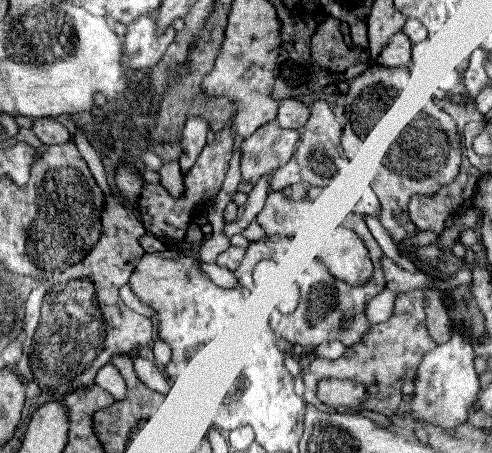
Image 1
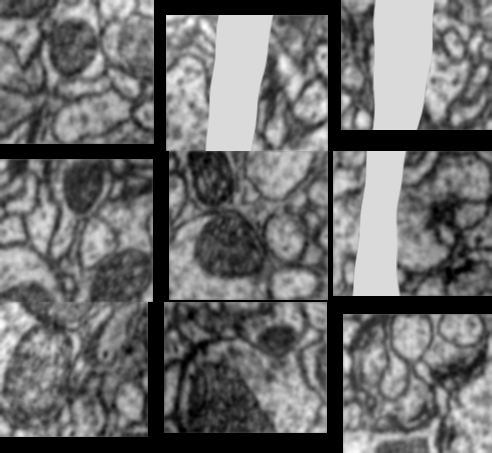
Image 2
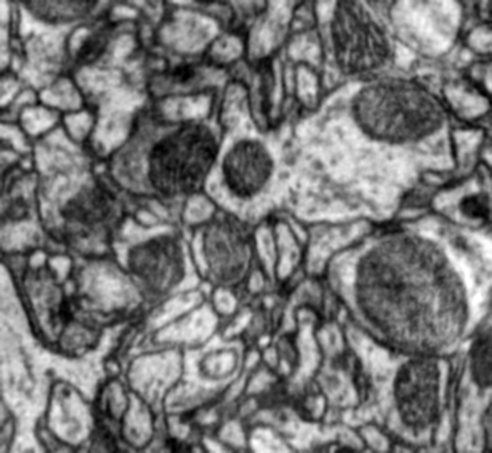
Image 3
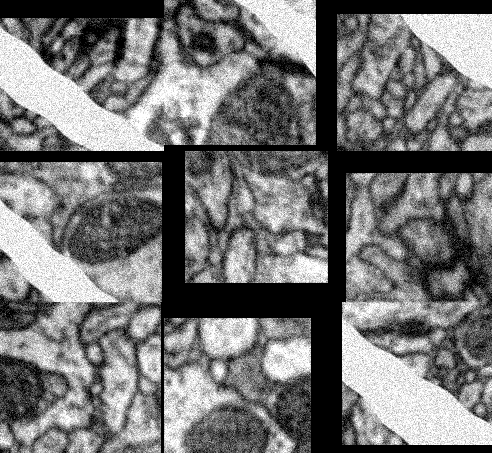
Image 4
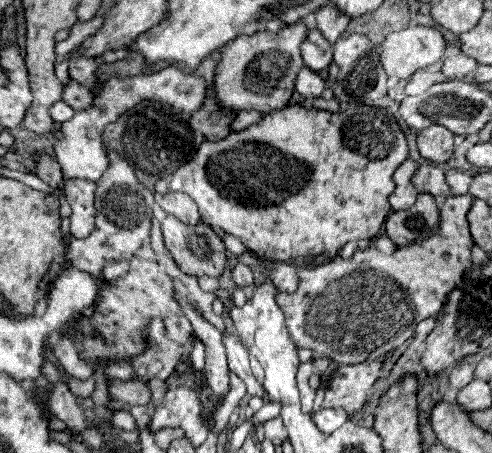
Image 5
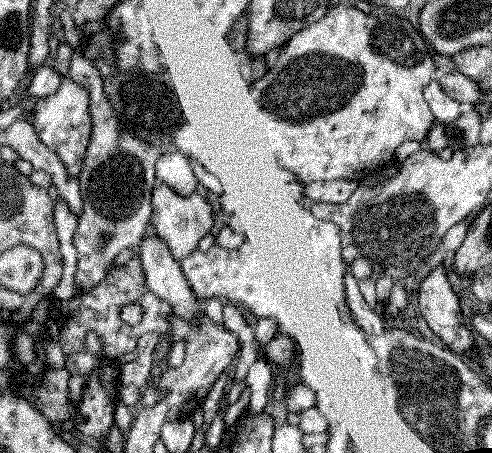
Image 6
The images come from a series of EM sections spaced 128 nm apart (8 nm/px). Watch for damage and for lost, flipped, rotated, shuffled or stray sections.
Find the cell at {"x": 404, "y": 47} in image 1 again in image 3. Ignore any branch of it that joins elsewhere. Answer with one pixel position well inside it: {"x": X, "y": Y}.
{"x": 35, "y": 121}

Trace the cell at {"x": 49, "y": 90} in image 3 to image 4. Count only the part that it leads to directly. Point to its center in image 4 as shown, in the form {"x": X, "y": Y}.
{"x": 100, "y": 322}

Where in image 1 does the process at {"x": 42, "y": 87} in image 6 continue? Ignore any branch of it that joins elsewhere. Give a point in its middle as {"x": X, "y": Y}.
{"x": 384, "y": 19}

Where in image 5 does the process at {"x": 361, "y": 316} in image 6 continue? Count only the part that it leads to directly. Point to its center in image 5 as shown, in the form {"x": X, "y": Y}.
{"x": 328, "y": 421}

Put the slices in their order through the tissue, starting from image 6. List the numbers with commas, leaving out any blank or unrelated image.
6, 5, 4, 3, 2, 1

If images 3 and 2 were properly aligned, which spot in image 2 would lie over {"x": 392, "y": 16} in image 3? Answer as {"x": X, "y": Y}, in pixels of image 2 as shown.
{"x": 241, "y": 156}

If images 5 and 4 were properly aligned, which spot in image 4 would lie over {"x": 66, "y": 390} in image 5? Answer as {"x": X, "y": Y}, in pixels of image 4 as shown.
{"x": 111, "y": 62}

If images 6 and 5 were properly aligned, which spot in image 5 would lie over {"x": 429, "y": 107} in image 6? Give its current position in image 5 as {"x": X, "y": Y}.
{"x": 381, "y": 198}

